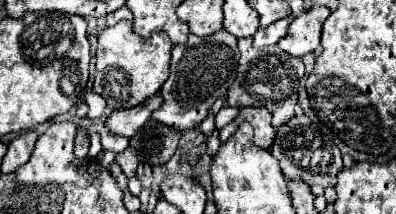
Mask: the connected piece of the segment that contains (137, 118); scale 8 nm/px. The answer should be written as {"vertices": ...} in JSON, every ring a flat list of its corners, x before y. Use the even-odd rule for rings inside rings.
{"vertices":[[157,91,157,95,153,95,153,99,147,99,145,103,133,107,129,111,113,111,107,117,107,127,117,135,133,137,139,131,139,127,151,119,151,113,157,111,161,105,163,105,163,97,161,97,161,91]]}

